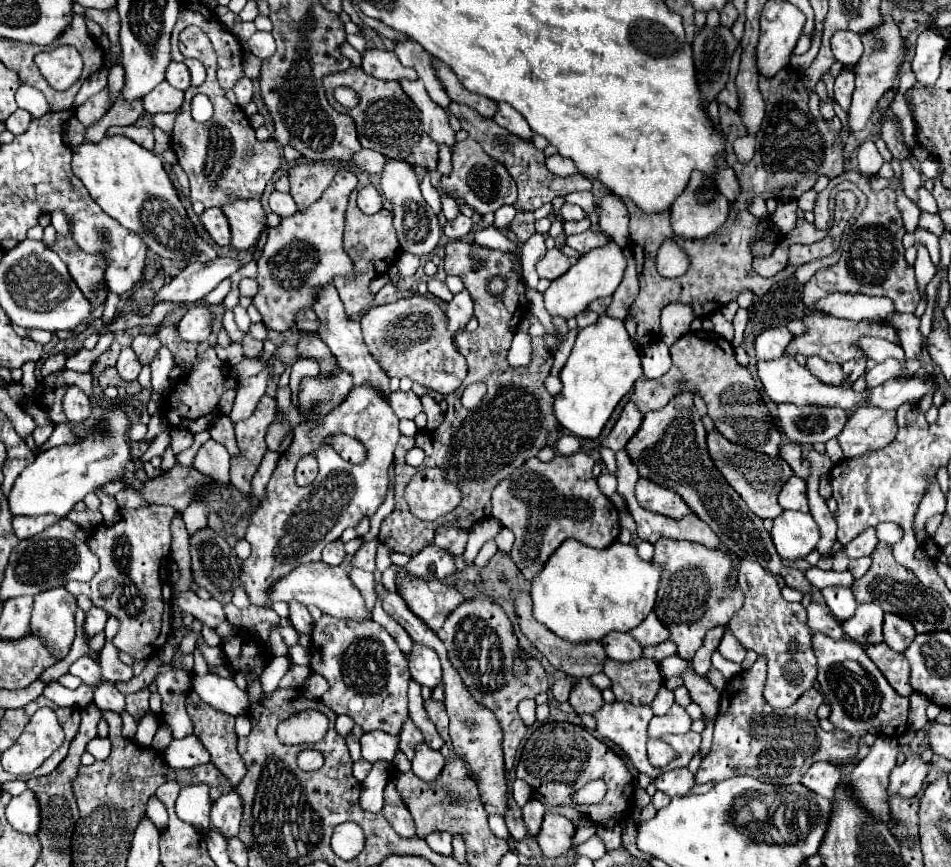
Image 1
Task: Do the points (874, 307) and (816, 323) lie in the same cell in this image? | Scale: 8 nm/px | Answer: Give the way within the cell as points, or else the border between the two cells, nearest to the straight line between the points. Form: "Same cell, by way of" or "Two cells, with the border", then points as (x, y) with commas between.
Two cells, with the border (813, 310), (818, 311), (818, 313), (830, 314), (837, 318), (852, 320), (853, 322), (867, 321), (872, 322), (874, 325), (879, 325), (885, 321)

